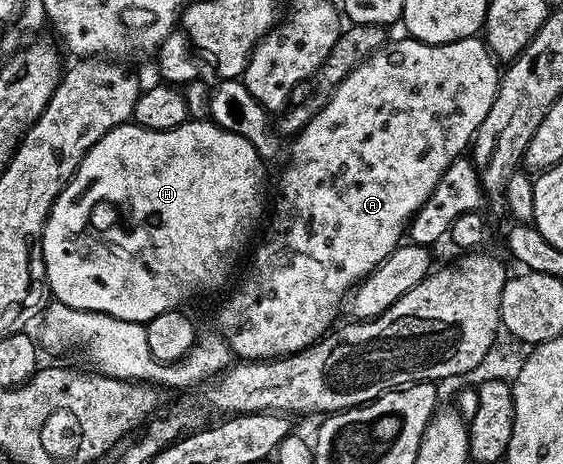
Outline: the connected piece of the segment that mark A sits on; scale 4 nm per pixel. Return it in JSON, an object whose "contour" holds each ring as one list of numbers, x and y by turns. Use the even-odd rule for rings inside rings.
{"contour":[[468,36,462,40,456,40,450,44,428,44,422,40,414,40,412,38,404,38,405,40,397,40,386,43,384,46,377,49,376,52,372,52,371,55,366,58,359,66,355,66,355,70,351,70,351,74,347,74,347,78,343,78,343,82,339,82,339,86,329,96,328,100,324,101,314,111,313,117,311,117,304,126,301,127,301,131,296,133,292,137,293,140,290,144,287,144,287,152,289,148,289,161,285,164,285,169,281,172,281,177,277,180,277,201,273,204,273,213,269,216,269,225,265,228,265,233,261,236,261,241,257,244,257,249,253,252,253,257,249,260,249,269,245,272,245,277,241,280,241,285,222,302,217,308,217,324,215,324,216,331,221,332,223,338,230,344,230,348,233,351,234,357,240,358,242,361,248,362,251,360,276,360,278,356,289,356,293,352,302,352,303,349,308,348,310,344,320,340,322,336,326,335,326,332,330,329,329,323,333,320,333,315,337,312,337,307,342,307,343,301,352,293,353,289,361,283,365,277,371,275,388,256,397,249,398,244,402,243,403,237,406,235,407,229,413,219,416,216,417,211,425,204,425,200,431,196,435,190,435,186,443,178,443,174,451,166,453,160,458,159,462,155,461,152,470,147,473,142,473,135,479,130,479,126,483,122,483,118,487,118,487,110,491,110,491,102,495,102,495,94,497,93,497,82,499,79,499,64,495,59,492,52,489,50,488,44,484,39,477,36]]}

